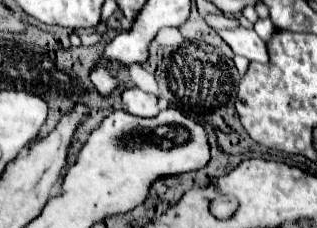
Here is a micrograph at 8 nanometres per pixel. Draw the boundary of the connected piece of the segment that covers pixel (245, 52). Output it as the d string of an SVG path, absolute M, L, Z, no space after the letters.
M245 27L215 29L215 33L233 49L235 55L243 55L249 61L259 61L259 63L269 61L265 41L259 39L253 29L245 29Z

